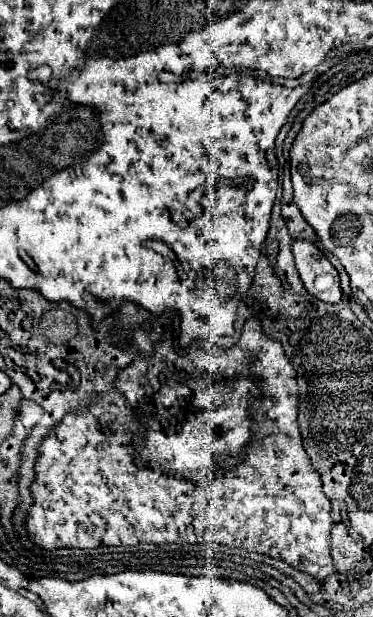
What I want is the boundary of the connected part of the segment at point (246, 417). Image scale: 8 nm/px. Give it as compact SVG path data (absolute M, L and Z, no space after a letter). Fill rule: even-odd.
M248 318L246 320L246 324L244 324L244 336L242 336L242 340L240 342L258 342L256 344L256 348L254 348L254 356L252 356L252 360L250 362L240 362L240 344L236 344L234 346L234 350L228 350L228 356L226 356L226 350L222 350L222 352L216 352L216 362L213 362L214 354L212 352L207 352L204 349L197 348L191 349L184 353L184 355L178 357L174 365L172 365L172 352L164 352L162 348L156 348L156 354L152 356L152 358L144 358L144 356L140 356L136 362L132 362L132 366L128 366L128 368L124 368L124 370L120 370L120 374L116 376L116 386L106 394L106 396L100 396L100 394L96 394L94 398L92 398L92 404L88 406L88 408L84 408L84 410L78 410L78 412L68 412L56 426L52 426L50 428L50 432L48 432L48 436L42 440L42 444L38 446L38 454L36 454L36 478L34 478L34 482L32 482L32 486L30 486L30 492L32 492L32 498L34 498L34 502L32 502L32 506L30 506L30 510L28 510L28 518L24 520L24 528L26 528L26 532L28 532L28 538L34 542L34 544L38 544L40 548L44 548L44 550L56 550L56 548L98 548L98 546L126 546L126 544L130 544L130 546L134 546L134 544L164 544L164 546L160 546L160 564L162 564L162 570L154 570L161 572L170 572L176 574L186 574L186 576L206 576L206 578L234 578L234 580L244 580L244 582L250 582L250 584L256 584L256 582L262 582L262 564L266 564L266 562L256 562L256 560L250 560L250 552L248 550L252 550L252 552L260 552L260 554L268 554L268 556L272 556L272 558L278 558L278 560L284 560L286 564L290 564L290 566L294 566L296 570L300 570L300 572L306 572L306 574L310 574L310 576L314 576L316 580L320 580L320 582L326 582L326 578L330 576L330 574L334 574L336 572L336 566L334 566L334 562L332 562L332 556L330 556L330 526L332 526L332 504L330 504L330 500L324 496L324 492L322 492L322 478L320 478L320 474L314 470L314 466L310 464L310 458L308 458L308 454L306 454L306 450L304 450L304 446L302 446L302 434L300 434L300 426L298 426L298 386L296 386L296 370L290 366L290 360L286 358L286 354L284 354L284 348L282 348L282 344L280 342L276 342L276 340L270 340L264 332L262 332L262 328L260 328L260 320L258 318ZM252 374L256 374L256 376L260 376L260 378L264 378L266 382L262 382L260 386L254 384L254 378L252 378ZM256 398L260 400L260 410L262 412L266 412L266 408L268 408L268 418L272 418L274 420L274 434L270 434L270 436L264 436L264 438L260 438L260 440L252 440L254 438L254 434L258 432L258 426L256 426L256 420L252 418L252 412L254 412L254 402L256 402Z

